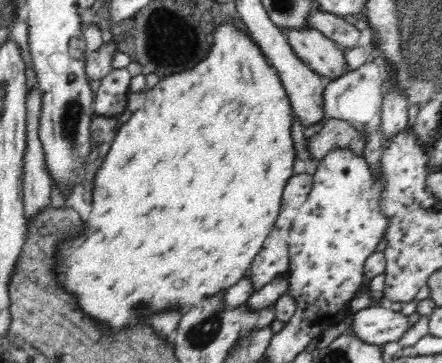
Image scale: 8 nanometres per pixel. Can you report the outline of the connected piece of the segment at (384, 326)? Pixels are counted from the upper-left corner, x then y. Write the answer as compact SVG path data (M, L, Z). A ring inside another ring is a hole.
M386 303L372 305L352 315L348 331L364 344L382 347L386 343L398 342L409 328L407 318L400 312L391 311Z

